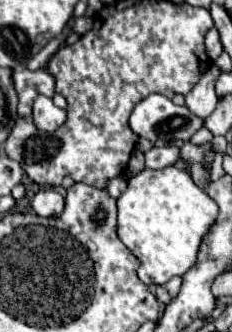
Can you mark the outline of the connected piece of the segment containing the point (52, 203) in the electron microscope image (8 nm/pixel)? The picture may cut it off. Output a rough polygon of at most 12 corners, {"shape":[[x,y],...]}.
{"shape":[[41,188],[31,200],[37,216],[59,216],[63,196]]}

